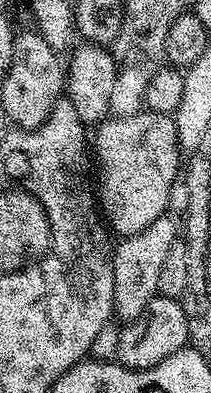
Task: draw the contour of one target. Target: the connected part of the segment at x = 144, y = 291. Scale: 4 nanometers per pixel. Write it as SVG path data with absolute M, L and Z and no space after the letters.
M165 214L163 216L159 216L157 220L154 222L150 222L150 226L146 226L146 230L142 230L138 234L134 234L133 236L125 236L119 242L120 245L115 245L114 251L112 252L112 269L114 270L114 316L115 319L120 322L127 322L129 320L133 320L134 318L138 318L138 314L142 314L142 310L146 310L146 306L153 300L155 296L158 295L160 291L160 279L162 278L162 266L166 263L166 254L170 254L170 246L174 246L178 242L178 237L176 236L179 234L181 235L182 228L176 225L176 220L174 217L175 215L172 214Z

